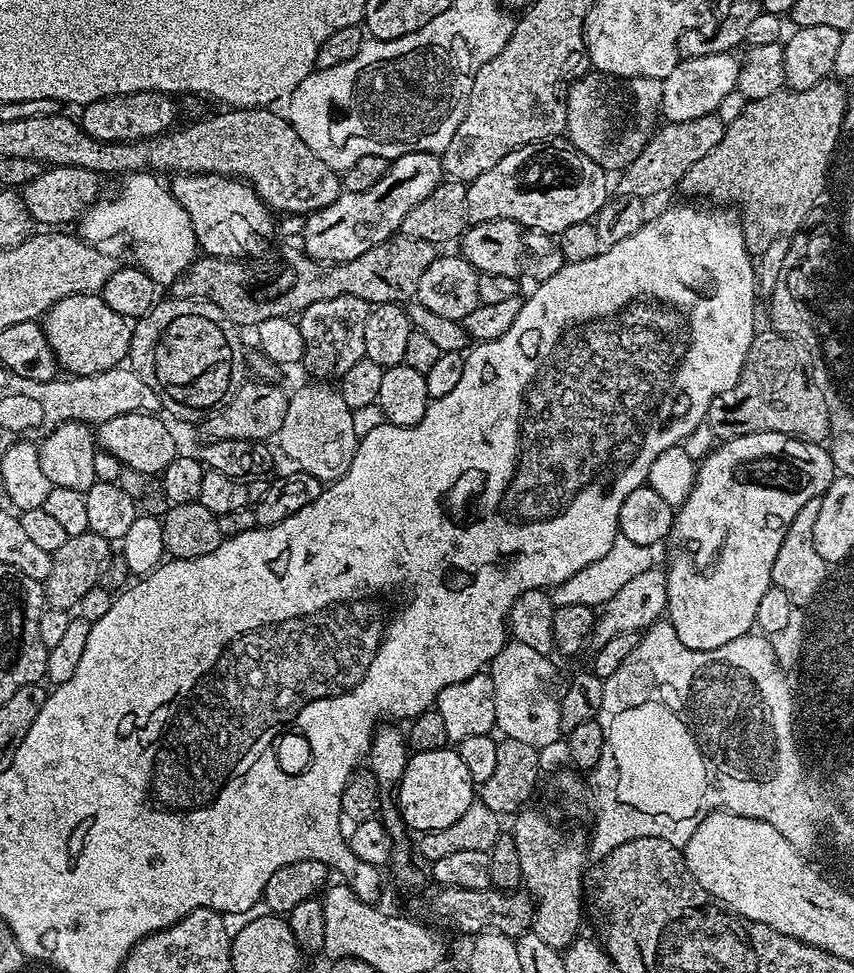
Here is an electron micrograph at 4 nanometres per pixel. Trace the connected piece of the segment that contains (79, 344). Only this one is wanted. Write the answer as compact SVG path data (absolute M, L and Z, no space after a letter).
M98 294L91 296L67 296L55 304L42 317L42 327L46 334L46 342L50 342L50 350L54 350L54 358L61 369L65 368L68 376L89 376L102 370L121 367L128 360L128 347L132 341L132 328L124 317L114 314L110 306Z

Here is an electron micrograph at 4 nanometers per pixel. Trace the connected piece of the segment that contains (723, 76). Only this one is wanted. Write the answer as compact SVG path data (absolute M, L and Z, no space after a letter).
M719 52L681 59L680 63L674 66L674 70L670 70L670 74L666 74L666 78L662 80L659 115L664 115L663 119L672 124L715 113L718 102L722 102L726 94L737 91L740 60L734 57L732 52Z

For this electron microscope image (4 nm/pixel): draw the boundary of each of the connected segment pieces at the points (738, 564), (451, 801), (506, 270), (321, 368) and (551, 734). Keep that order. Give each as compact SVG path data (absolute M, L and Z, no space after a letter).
M763 432L762 434L746 434L733 440L725 440L717 443L717 448L705 458L699 461L696 470L696 484L690 490L686 502L675 509L672 521L672 533L668 535L666 549L672 557L666 563L668 574L668 611L667 623L674 626L678 638L682 638L682 646L690 650L714 650L718 646L726 646L726 642L734 642L734 638L747 636L753 631L756 615L758 614L758 601L762 594L766 594L768 588L773 587L772 571L774 570L774 558L778 558L778 546L782 546L782 538L786 538L786 530L790 522L794 522L794 514L806 506L806 502L819 500L824 492L831 486L834 479L834 469L831 462L831 454L827 447L819 444L811 444L805 440L795 440L793 436L778 434L777 432Z
M455 747L412 752L408 757L408 765L398 785L400 804L398 811L404 821L405 829L423 834L430 830L443 830L452 825L459 816L474 803L474 785L470 778L470 770L466 770L466 762L462 762L459 751Z
M506 218L473 223L465 228L458 247L459 255L468 260L477 272L503 274L505 278L514 278L518 282L545 280L558 274L558 270L565 265L560 245L549 233L527 228Z
M343 296L330 298L321 304L310 306L300 313L298 323L304 339L303 367L313 372L317 381L336 382L354 366L354 362L365 359L366 318L370 305L362 298Z
M514 639L498 650L490 665L490 675L494 682L494 718L501 737L514 738L541 750L547 750L559 740L561 743L560 702L557 689L552 689L552 679L556 676L552 662L538 654L538 650Z

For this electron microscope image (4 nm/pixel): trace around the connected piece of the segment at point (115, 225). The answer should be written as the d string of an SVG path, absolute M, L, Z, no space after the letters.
M151 171L127 173L120 193L113 200L101 198L80 217L78 232L88 243L107 245L107 240L115 236L125 236L132 243L135 263L154 282L161 286L171 286L191 268L198 256L198 245L190 214L172 195L172 189L163 184L159 175Z

